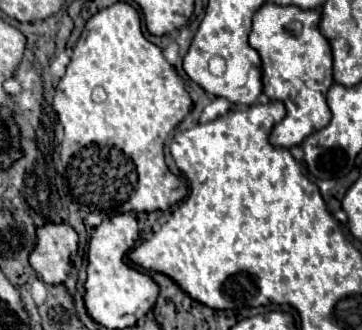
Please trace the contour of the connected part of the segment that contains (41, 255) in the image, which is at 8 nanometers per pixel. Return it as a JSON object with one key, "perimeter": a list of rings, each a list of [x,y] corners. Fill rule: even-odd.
{"perimeter":[[[46,223],[36,229],[36,247],[30,253],[30,265],[44,283],[62,283],[72,267],[72,257],[78,249],[78,235],[68,223]]]}

